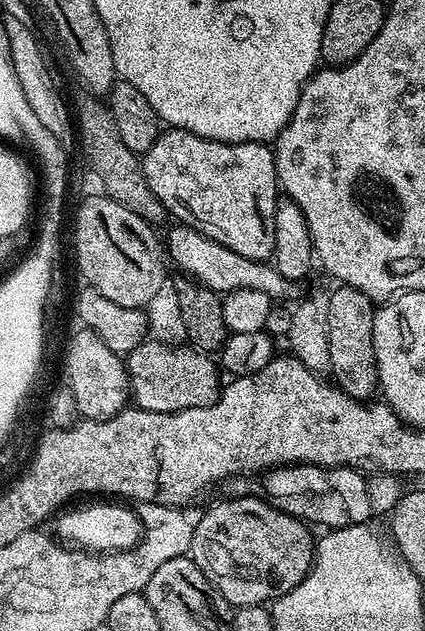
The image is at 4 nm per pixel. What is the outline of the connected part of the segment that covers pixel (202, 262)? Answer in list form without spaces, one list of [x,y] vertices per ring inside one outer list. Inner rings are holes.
[[[173,225],[169,231],[167,259],[172,266],[174,263],[181,270],[182,276],[192,279],[194,283],[200,283],[208,291],[218,293],[258,291],[271,301],[289,301],[285,299],[293,298],[296,300],[302,294],[302,284],[298,280],[283,277],[276,267],[268,262],[251,261],[247,257],[239,257],[239,253],[231,253],[227,245],[219,245],[219,241],[211,241],[211,237],[199,233],[193,227]]]

